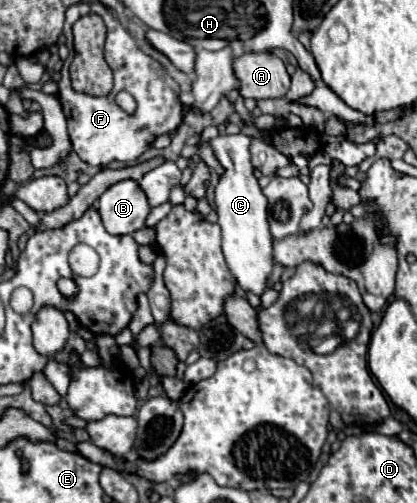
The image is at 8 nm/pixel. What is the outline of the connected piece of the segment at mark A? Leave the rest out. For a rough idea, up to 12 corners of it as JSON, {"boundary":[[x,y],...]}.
{"boundary":[[270,52],[236,58],[242,98],[284,98],[284,62]]}

